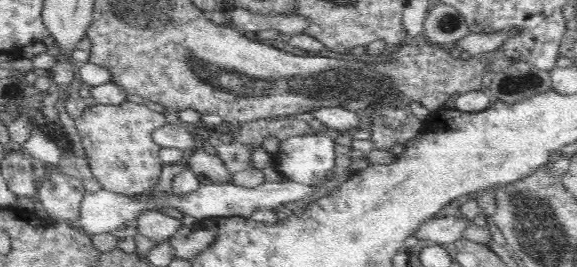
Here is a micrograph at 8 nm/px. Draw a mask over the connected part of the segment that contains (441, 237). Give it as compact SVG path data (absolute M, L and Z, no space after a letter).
M453 216L432 218L414 232L415 239L431 241L441 247L450 245L463 237L468 222L469 220L463 217L461 219Z

